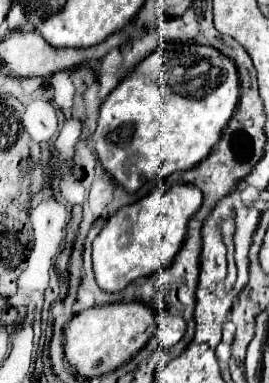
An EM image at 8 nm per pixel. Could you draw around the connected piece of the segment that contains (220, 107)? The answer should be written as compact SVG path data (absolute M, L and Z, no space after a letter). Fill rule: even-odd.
M167 44L149 54L143 62L129 72L121 84L107 96L99 108L97 130L91 136L95 142L95 152L103 168L113 176L113 180L123 186L127 192L137 192L141 184L151 178L165 178L173 172L183 172L199 164L211 148L221 138L221 130L233 116L233 110L239 100L239 74L233 60L223 56L219 50L201 44ZM135 156L131 168L125 166L125 160Z

